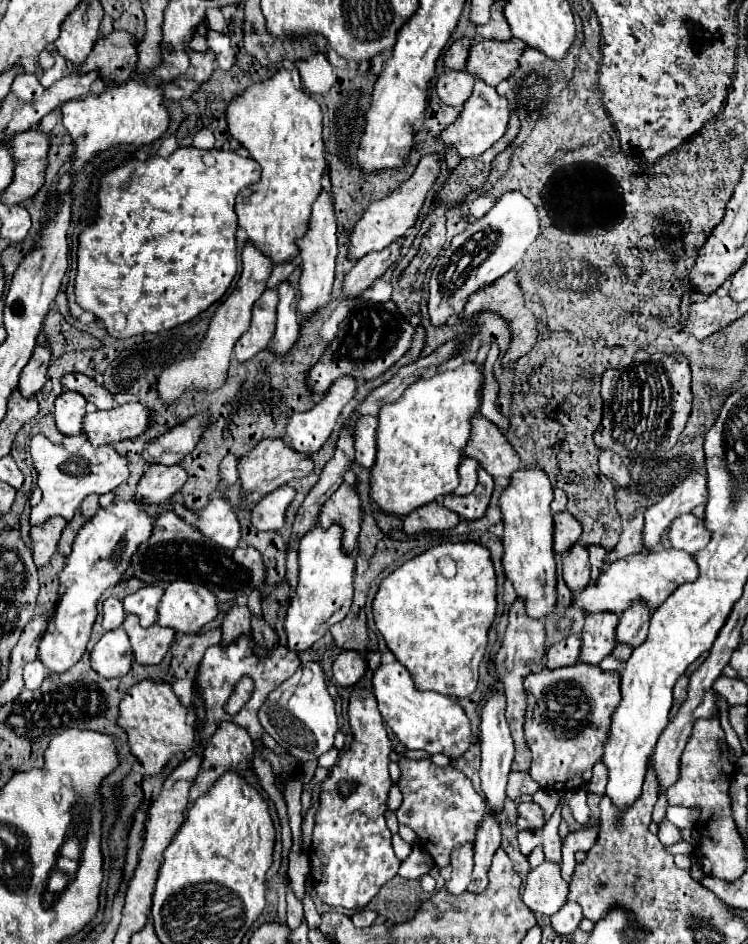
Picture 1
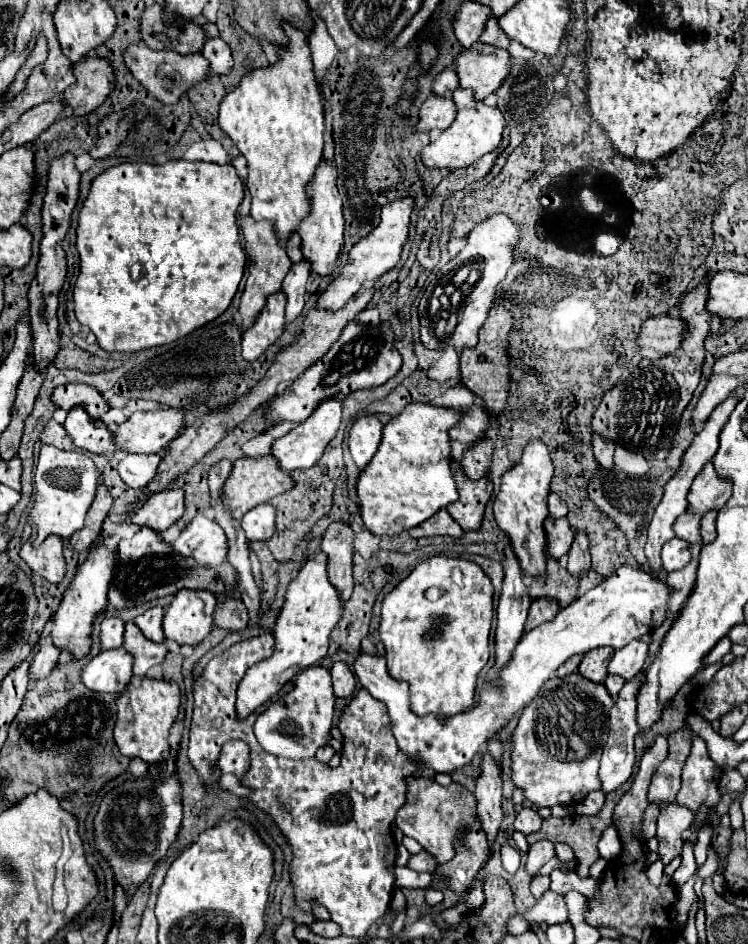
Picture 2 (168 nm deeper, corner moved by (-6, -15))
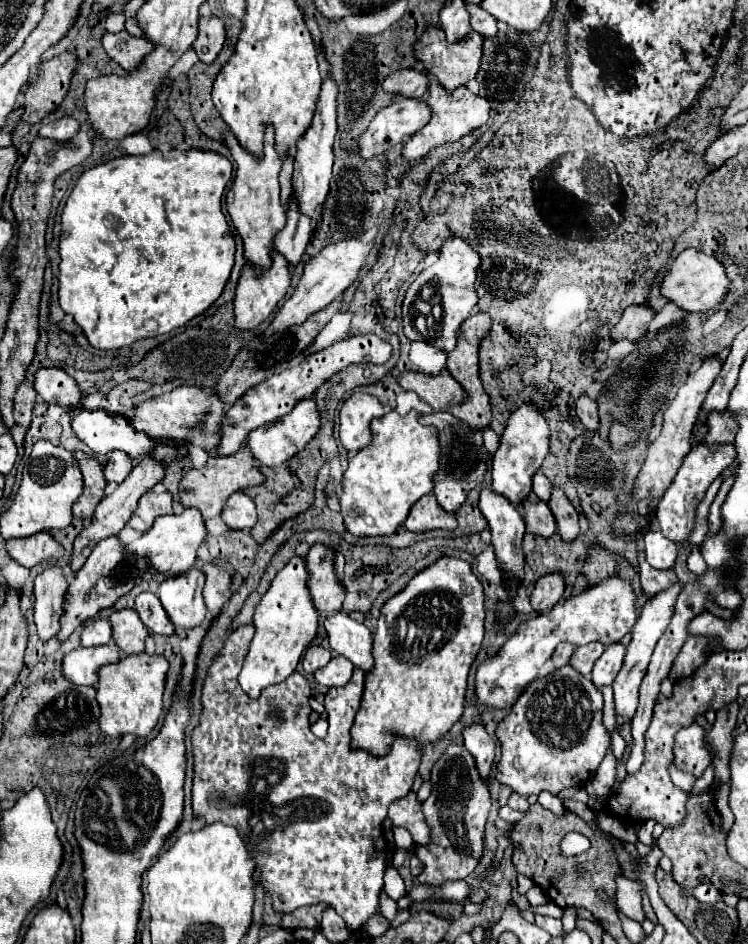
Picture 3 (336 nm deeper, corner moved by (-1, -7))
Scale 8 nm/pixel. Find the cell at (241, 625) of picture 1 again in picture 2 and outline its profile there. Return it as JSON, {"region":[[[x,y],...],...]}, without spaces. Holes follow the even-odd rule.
{"region":[[[227,600],[221,608],[215,610],[215,624],[219,628],[231,628],[231,630],[243,630],[249,626],[247,610],[241,600]]]}

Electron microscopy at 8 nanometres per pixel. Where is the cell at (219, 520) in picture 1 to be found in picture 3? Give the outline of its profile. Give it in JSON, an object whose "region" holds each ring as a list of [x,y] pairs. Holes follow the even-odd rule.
{"region":[[[184,508],[180,514],[158,516],[146,534],[142,534],[138,540],[134,540],[126,546],[126,552],[146,558],[152,574],[176,576],[194,566],[196,550],[204,542],[206,542],[206,528],[204,528],[204,520],[202,520],[200,512],[194,508]]]}

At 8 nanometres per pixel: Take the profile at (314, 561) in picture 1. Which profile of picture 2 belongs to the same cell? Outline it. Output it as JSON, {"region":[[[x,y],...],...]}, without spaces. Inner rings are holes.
{"region":[[[319,552],[305,560],[297,578],[289,584],[285,604],[273,630],[275,654],[269,660],[249,668],[245,678],[239,682],[235,704],[237,716],[245,720],[259,706],[263,706],[273,694],[277,694],[283,688],[285,680],[293,680],[301,670],[319,664],[327,656],[329,636],[333,628],[339,624],[341,616],[343,616],[343,600],[339,596],[339,590],[329,582],[327,556]]]}

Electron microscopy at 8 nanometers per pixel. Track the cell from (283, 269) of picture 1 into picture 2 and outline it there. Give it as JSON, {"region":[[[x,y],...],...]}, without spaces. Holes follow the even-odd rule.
{"region":[[[293,234],[293,236],[289,238],[289,242],[285,244],[287,256],[291,258],[291,262],[293,262],[293,264],[295,264],[295,262],[301,262],[301,260],[303,260],[303,256],[299,254],[299,244],[301,244],[301,240],[299,240],[299,236],[297,236],[297,234]]]}

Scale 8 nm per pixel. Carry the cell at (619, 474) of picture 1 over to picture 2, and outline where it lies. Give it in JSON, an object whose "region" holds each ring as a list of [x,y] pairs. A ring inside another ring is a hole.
{"region":[[[593,434],[593,452],[595,452],[595,460],[599,462],[599,466],[603,466],[605,470],[615,470],[615,464],[613,464],[615,444]]]}

